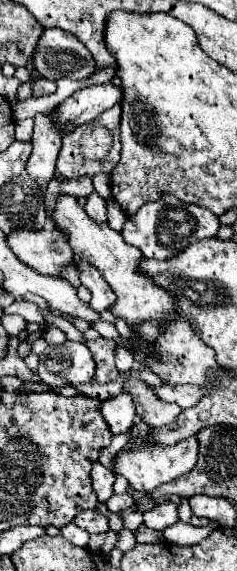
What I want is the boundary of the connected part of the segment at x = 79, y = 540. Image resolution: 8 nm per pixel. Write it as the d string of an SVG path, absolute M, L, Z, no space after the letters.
M70 523L70 525L64 525L62 529L62 537L66 537L72 545L76 545L76 547L84 547L86 549L86 545L88 545L88 533L84 531L84 529L78 529L78 525L74 525L74 523Z

